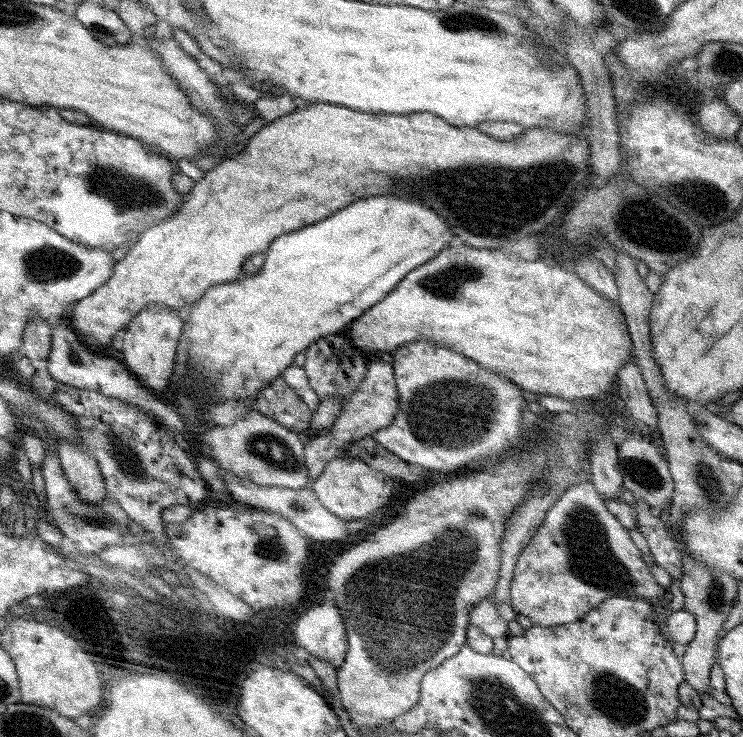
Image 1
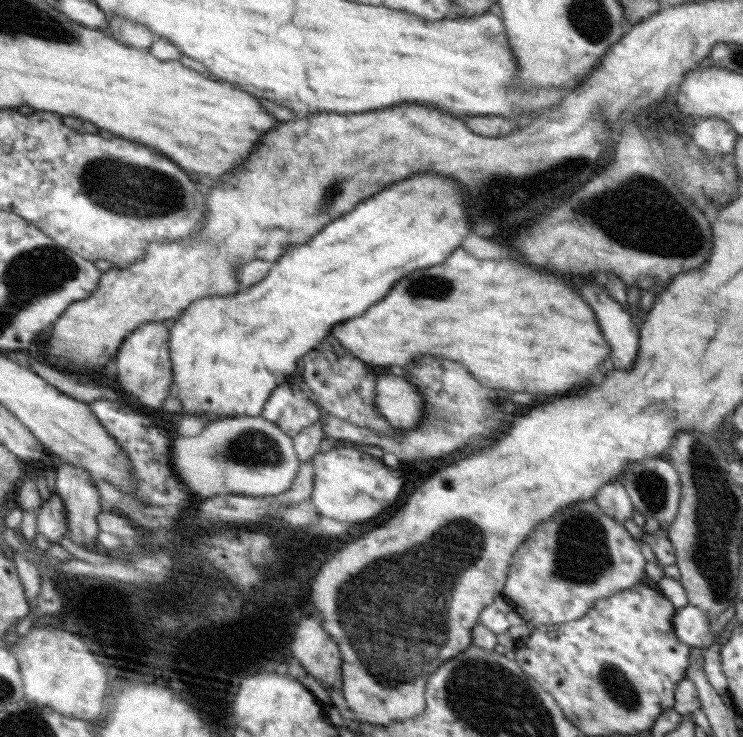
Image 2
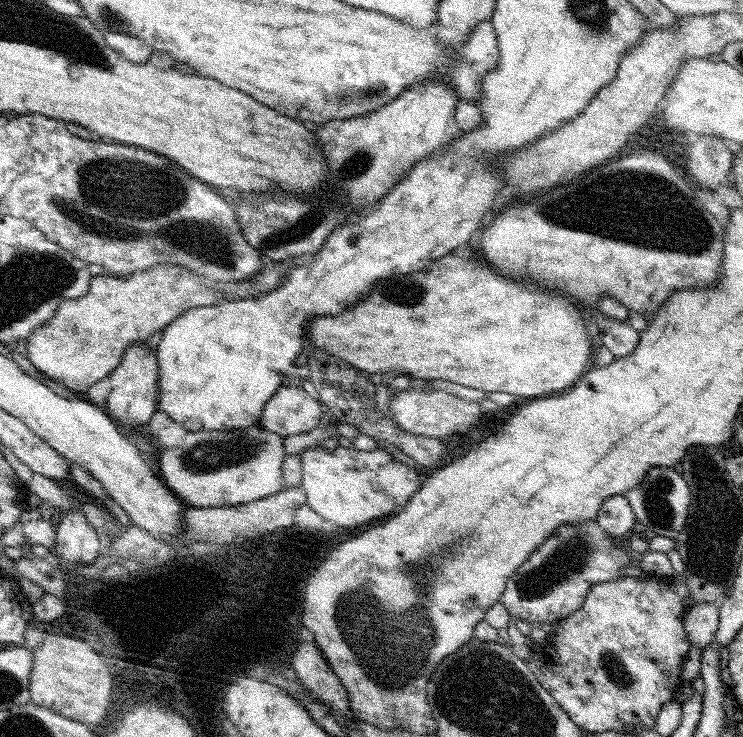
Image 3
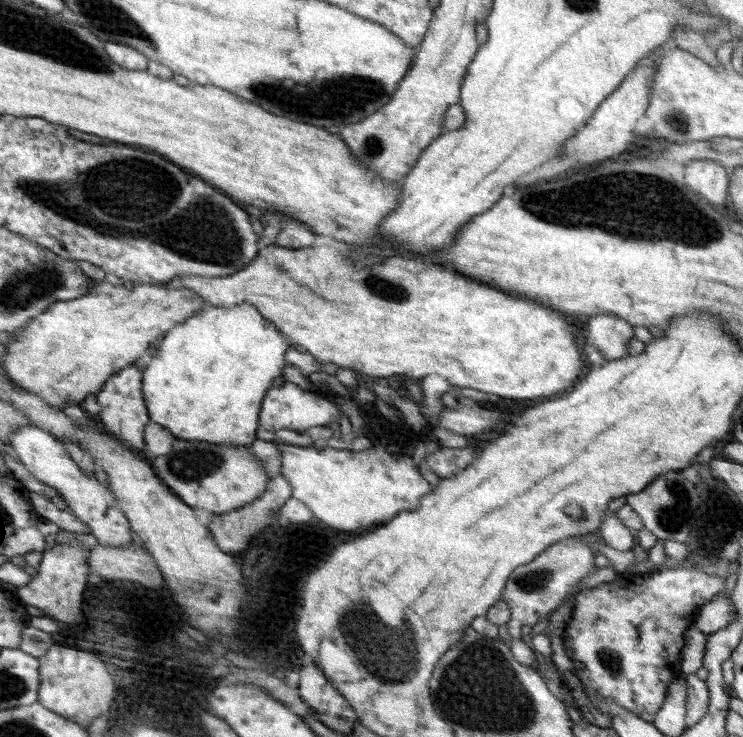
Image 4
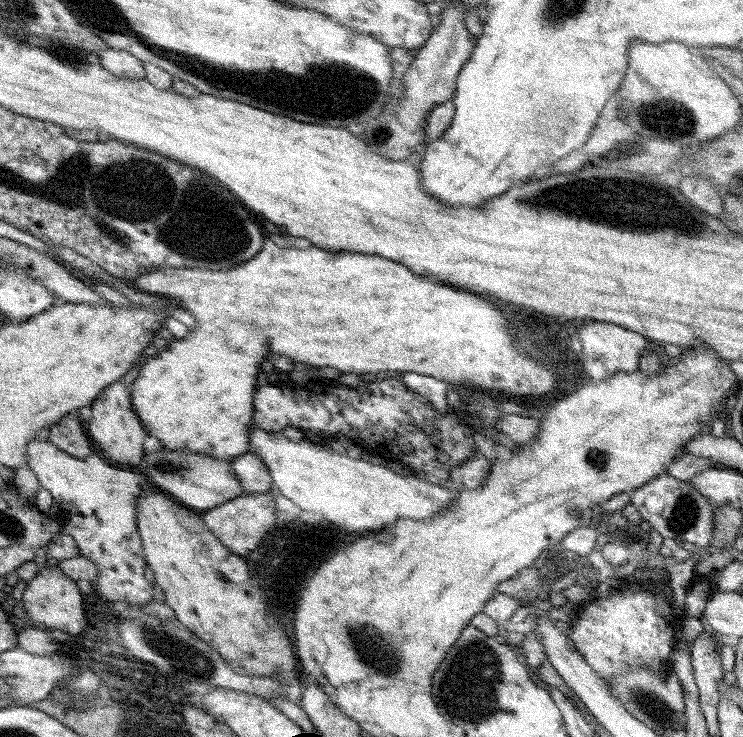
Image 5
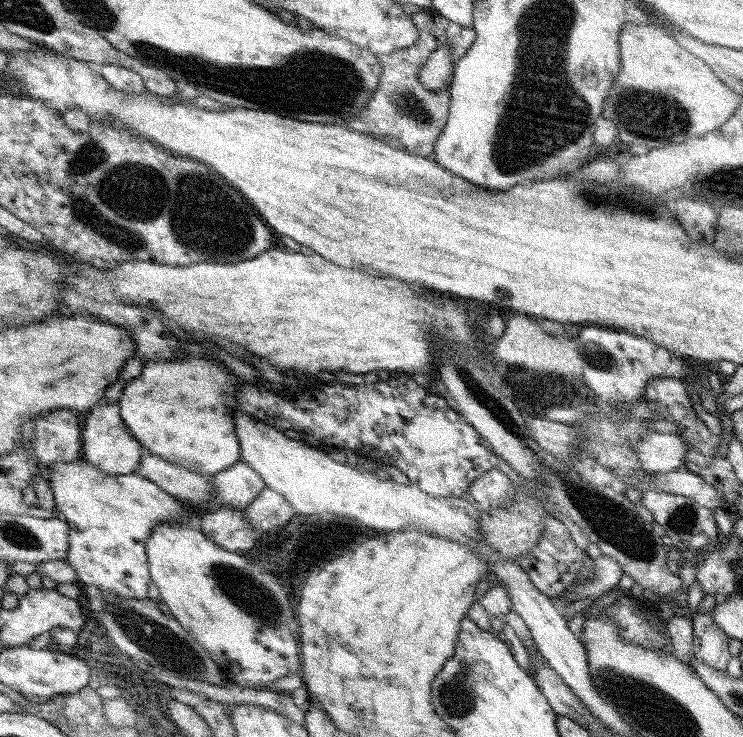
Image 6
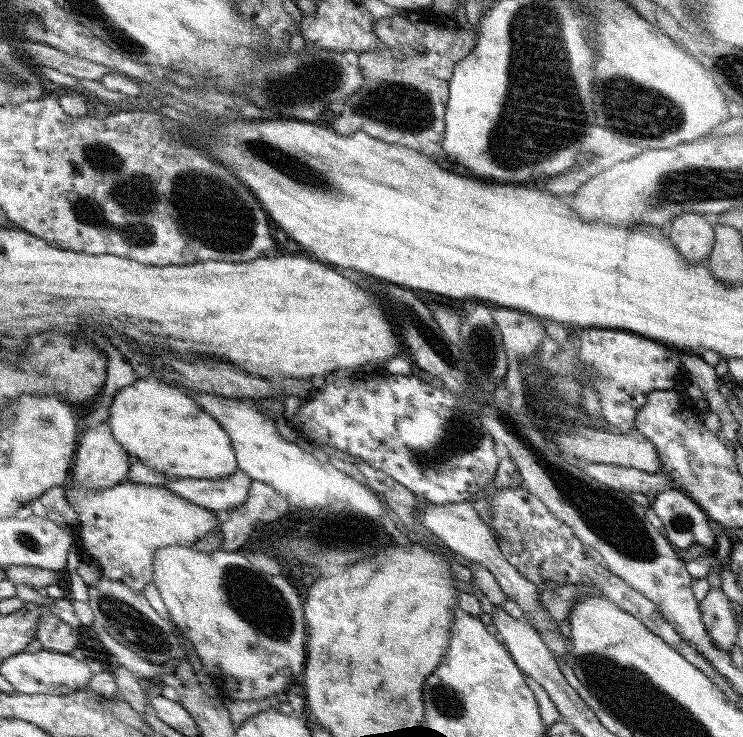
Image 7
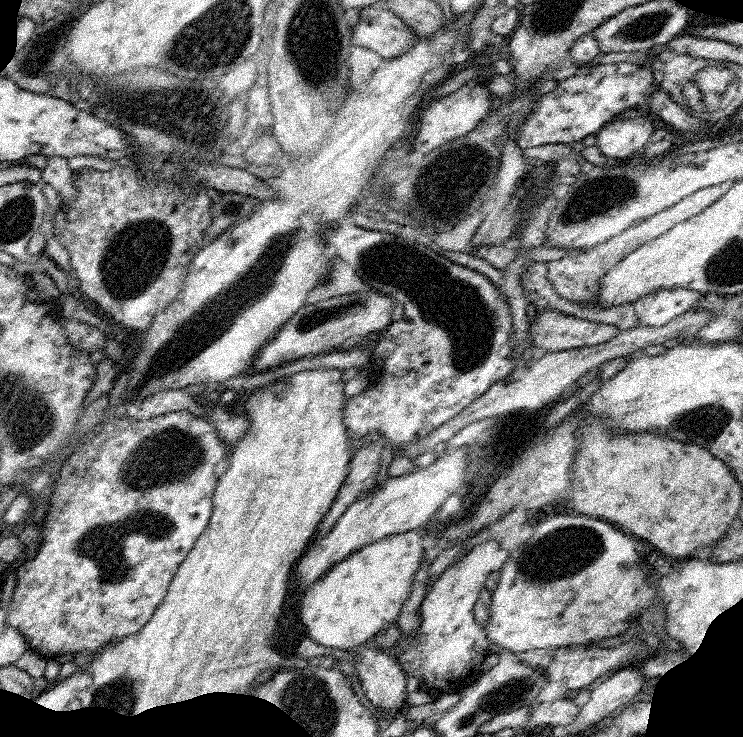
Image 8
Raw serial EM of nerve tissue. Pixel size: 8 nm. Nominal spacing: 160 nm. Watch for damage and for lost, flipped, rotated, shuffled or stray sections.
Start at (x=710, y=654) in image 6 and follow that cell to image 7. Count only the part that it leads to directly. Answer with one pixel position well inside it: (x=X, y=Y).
(x=717, y=614)

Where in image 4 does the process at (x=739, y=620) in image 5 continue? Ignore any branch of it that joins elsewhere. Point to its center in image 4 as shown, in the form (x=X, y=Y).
(x=715, y=615)

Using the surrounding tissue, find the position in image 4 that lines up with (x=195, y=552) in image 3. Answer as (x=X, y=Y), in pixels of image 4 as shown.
(x=195, y=552)

